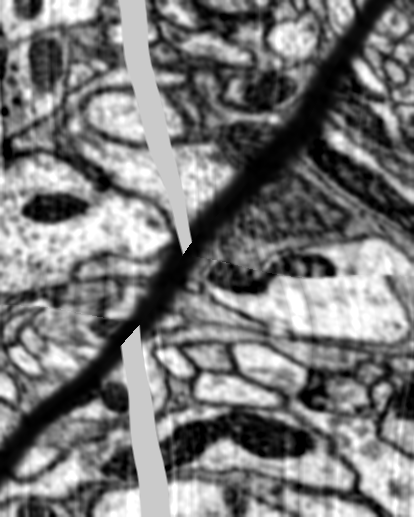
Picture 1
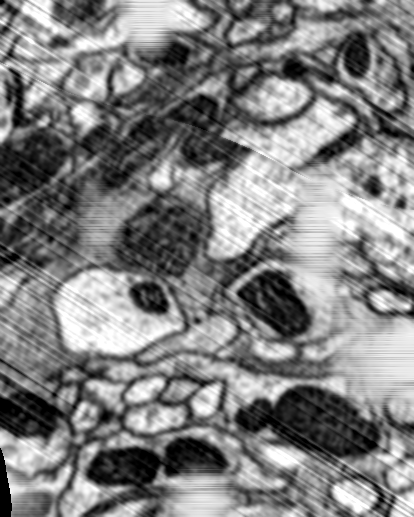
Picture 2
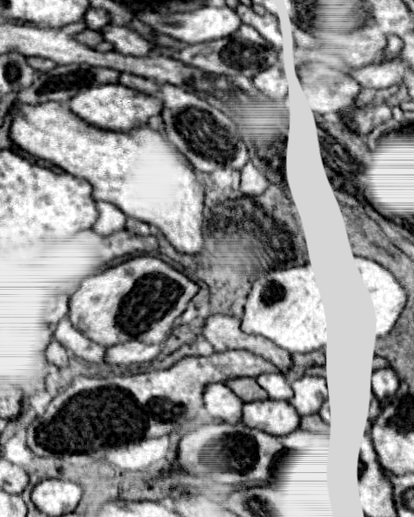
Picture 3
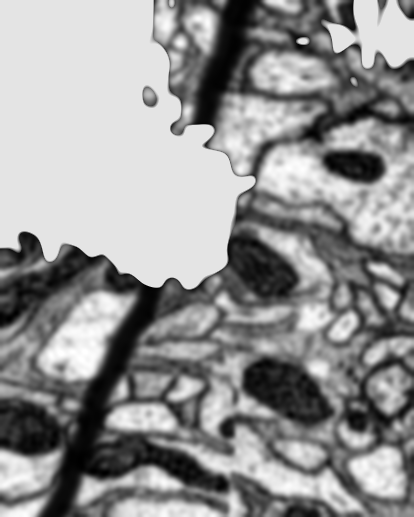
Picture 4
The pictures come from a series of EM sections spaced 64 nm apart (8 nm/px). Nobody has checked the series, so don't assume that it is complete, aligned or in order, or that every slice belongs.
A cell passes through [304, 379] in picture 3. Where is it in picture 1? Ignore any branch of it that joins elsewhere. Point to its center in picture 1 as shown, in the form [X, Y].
[369, 373]

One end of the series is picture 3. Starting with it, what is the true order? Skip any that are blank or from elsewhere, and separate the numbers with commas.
3, 2, 1, 4

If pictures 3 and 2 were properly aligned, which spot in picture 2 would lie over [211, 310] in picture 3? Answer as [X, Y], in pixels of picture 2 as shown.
[213, 314]

